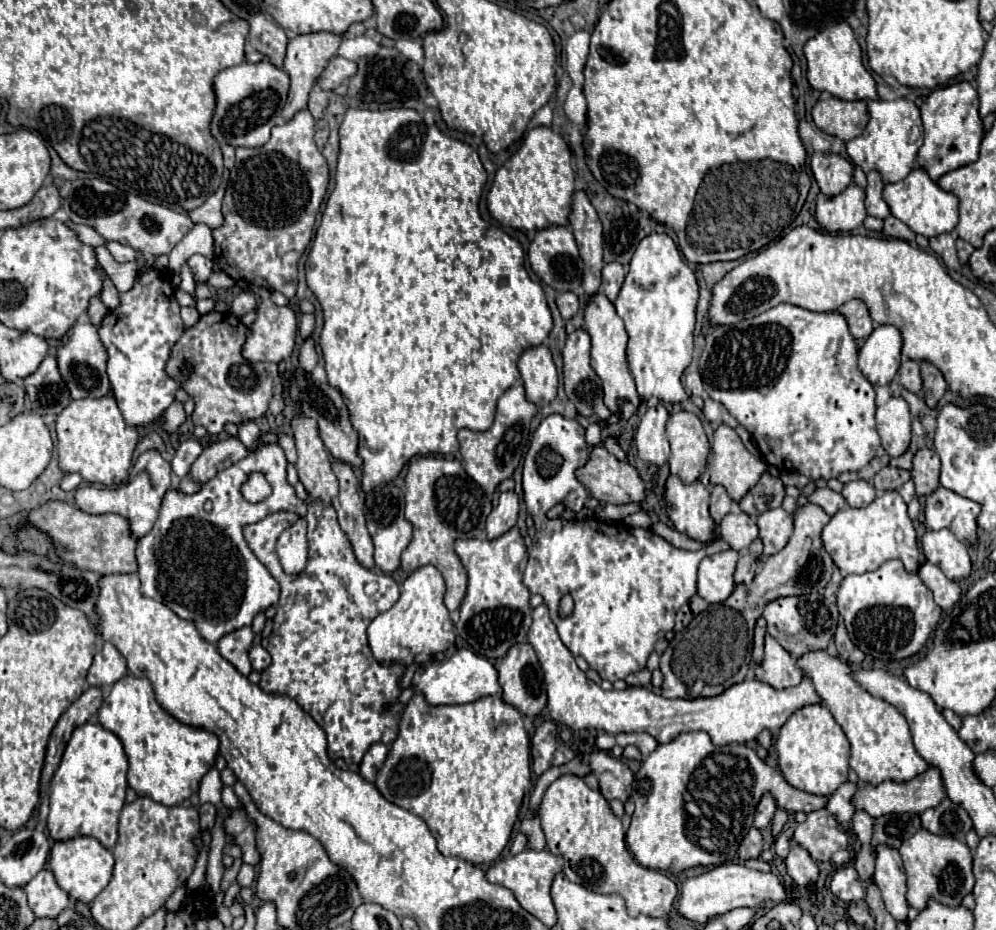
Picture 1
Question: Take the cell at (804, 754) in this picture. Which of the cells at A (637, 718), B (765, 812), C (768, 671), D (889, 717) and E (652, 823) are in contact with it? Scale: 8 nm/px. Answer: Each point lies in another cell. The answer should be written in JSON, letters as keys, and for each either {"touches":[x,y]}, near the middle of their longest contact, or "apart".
{"A":{"touches":[793,713]},"B":"apart","C":"apart","D":{"touches":[841,729]},"E":{"touches":[800,789]}}

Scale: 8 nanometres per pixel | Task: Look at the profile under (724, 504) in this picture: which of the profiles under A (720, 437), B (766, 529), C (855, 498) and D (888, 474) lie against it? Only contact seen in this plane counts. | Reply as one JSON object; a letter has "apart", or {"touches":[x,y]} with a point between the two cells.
{"A":{"touches":[725,491]},"B":"apart","C":"apart","D":"apart"}

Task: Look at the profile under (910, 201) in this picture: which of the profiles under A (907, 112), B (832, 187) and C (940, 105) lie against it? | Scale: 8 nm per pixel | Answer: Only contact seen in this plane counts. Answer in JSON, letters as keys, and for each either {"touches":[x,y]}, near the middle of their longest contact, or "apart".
{"A":{"touches":[903,178]},"B":"apart","C":{"touches":[927,174]}}

